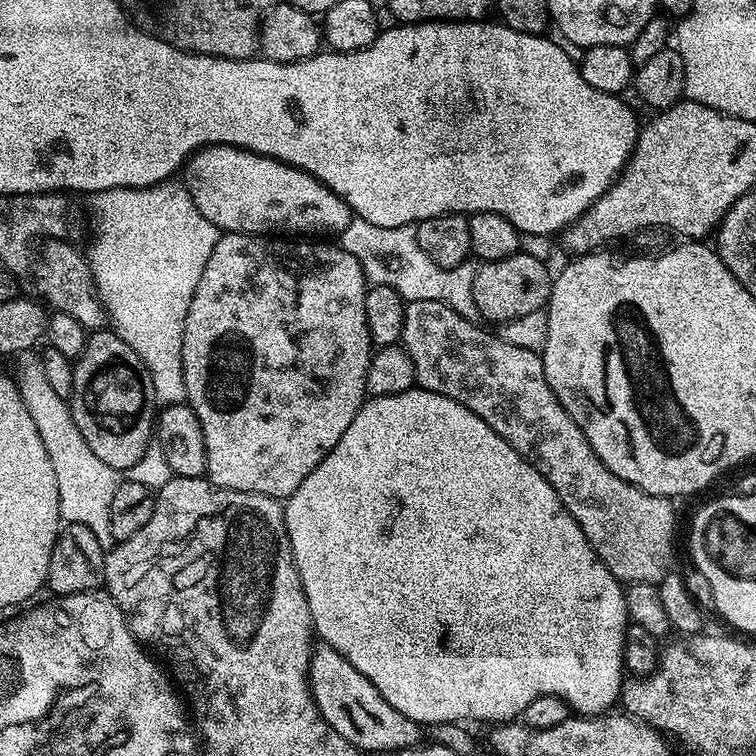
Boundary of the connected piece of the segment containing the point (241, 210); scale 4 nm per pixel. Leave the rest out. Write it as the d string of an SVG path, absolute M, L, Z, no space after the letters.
M214 144L200 149L186 165L186 187L194 206L202 210L202 218L214 222L221 233L246 232L249 234L295 234L308 238L311 232L339 234L354 218L350 206L334 194L321 180L314 178L301 168L283 164L269 156L248 152L244 148L231 148L225 144Z

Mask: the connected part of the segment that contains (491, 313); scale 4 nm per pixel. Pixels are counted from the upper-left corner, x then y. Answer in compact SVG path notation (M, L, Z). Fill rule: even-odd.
M521 250L510 258L481 263L476 268L472 287L476 311L481 317L484 315L486 319L493 320L496 326L503 326L509 320L517 320L526 314L534 314L547 305L553 279L553 273L548 273L547 266L527 250Z

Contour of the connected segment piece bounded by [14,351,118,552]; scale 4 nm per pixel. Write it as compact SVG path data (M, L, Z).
M33 351L23 352L17 356L16 363L18 368L14 371L14 380L20 397L26 403L26 410L38 429L58 481L60 517L65 523L88 528L107 552L116 542L110 529L110 506L113 505L116 493L117 471L107 466L87 445L77 423L74 422L69 401L56 395L46 380L41 357Z

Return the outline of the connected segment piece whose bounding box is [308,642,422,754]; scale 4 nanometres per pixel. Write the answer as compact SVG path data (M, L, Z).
M320 642L313 647L308 667L308 685L312 687L312 697L322 718L330 722L330 726L334 726L334 730L338 730L338 734L342 734L342 738L360 749L361 753L387 754L390 750L406 750L421 743L421 725L406 718L406 714L394 710L394 706L390 706L390 702L378 694L374 682L366 679L329 644Z

